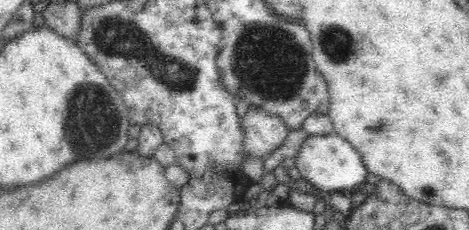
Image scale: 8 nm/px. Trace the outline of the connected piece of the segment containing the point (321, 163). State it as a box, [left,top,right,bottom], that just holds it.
[295,134,368,193]

